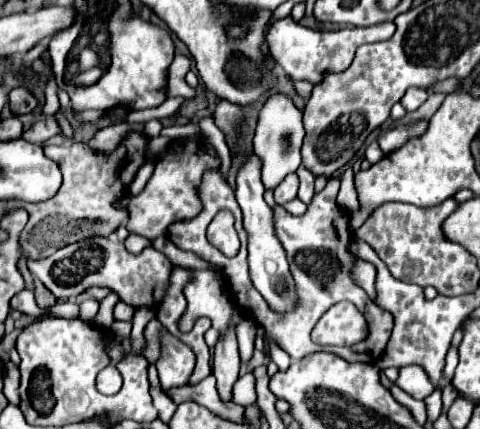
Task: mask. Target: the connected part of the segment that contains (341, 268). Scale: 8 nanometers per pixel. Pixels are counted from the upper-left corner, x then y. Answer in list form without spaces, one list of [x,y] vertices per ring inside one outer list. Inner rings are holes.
[[[221,168],[217,170],[207,170],[201,186],[199,186],[199,198],[203,204],[203,210],[199,212],[199,216],[195,216],[195,220],[183,220],[183,222],[175,222],[171,224],[171,228],[167,230],[167,238],[185,252],[193,252],[197,254],[201,260],[209,262],[211,266],[217,268],[217,272],[221,274],[221,278],[225,280],[225,288],[231,290],[231,300],[233,304],[243,312],[245,318],[255,320],[259,326],[263,326],[273,338],[277,338],[277,342],[281,342],[281,348],[291,356],[291,360],[301,360],[303,356],[315,354],[315,352],[333,352],[341,358],[345,358],[347,362],[375,362],[383,350],[385,344],[391,336],[391,328],[393,328],[393,320],[391,320],[391,312],[377,308],[375,304],[371,304],[369,296],[365,294],[365,290],[361,290],[359,286],[355,286],[349,278],[349,268],[353,262],[353,254],[347,250],[347,244],[351,240],[351,228],[349,228],[349,216],[347,212],[343,212],[337,204],[335,204],[335,196],[339,192],[339,178],[331,178],[327,182],[327,186],[317,192],[313,196],[313,200],[307,204],[307,212],[301,216],[291,216],[289,212],[285,212],[283,206],[273,206],[273,220],[275,220],[275,234],[287,254],[289,260],[289,268],[295,280],[295,288],[299,294],[297,306],[291,312],[281,312],[275,318],[275,312],[267,306],[267,302],[259,296],[259,292],[247,284],[245,280],[245,258],[247,258],[247,232],[243,228],[243,218],[241,218],[241,210],[237,206],[233,188],[225,182]],[[219,210],[229,210],[235,216],[235,230],[241,238],[241,250],[237,256],[227,258],[223,256],[209,240],[207,240],[207,226],[209,222],[215,218],[215,214]],[[347,300],[351,304],[357,306],[357,310],[365,316],[367,320],[367,328],[369,334],[363,342],[353,344],[353,346],[317,346],[311,342],[311,330],[317,324],[317,320],[321,318],[323,312],[327,312],[333,304]]]

